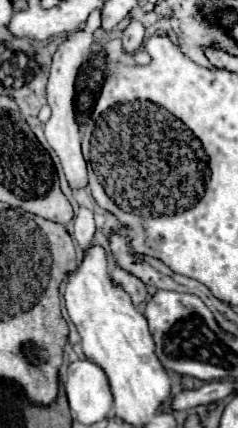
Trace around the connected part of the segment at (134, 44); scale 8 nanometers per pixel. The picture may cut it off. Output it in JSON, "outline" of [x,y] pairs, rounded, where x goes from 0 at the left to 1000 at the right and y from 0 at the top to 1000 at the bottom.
{"outline":[[[555,51],[513,79],[513,112],[521,112],[521,121],[538,131],[555,131],[563,121],[588,117],[597,98],[605,98],[605,61],[588,51]]]}

